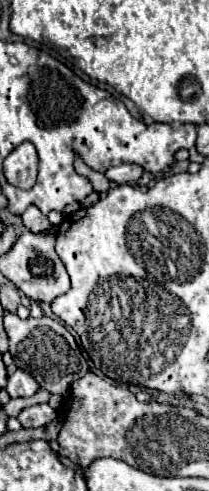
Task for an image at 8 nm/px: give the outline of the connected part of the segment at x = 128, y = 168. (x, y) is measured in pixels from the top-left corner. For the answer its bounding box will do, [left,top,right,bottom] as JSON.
[105,163,143,185]

